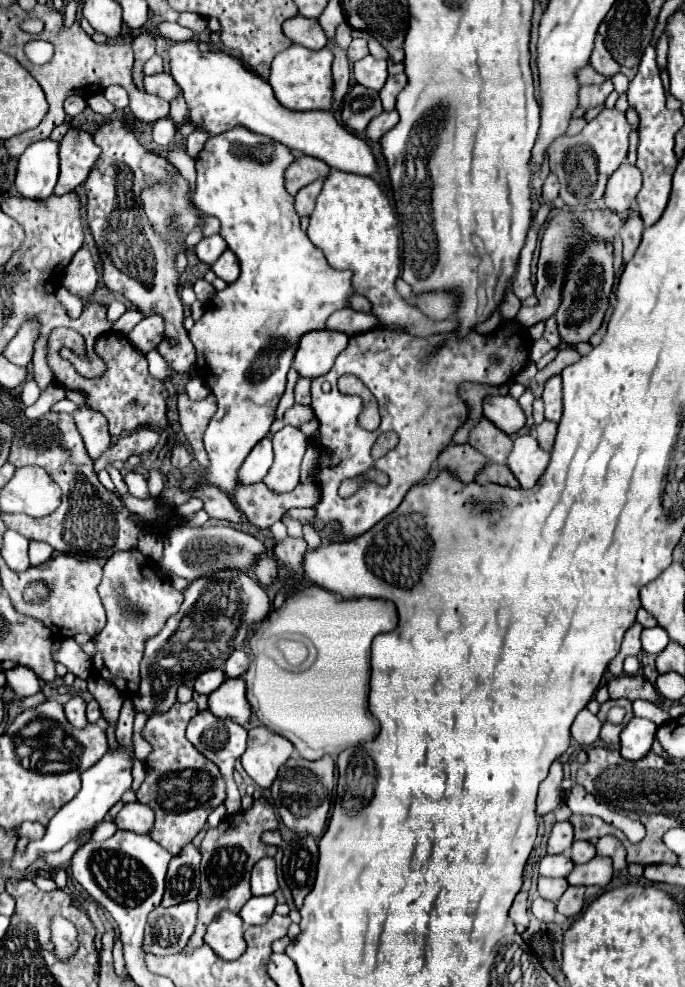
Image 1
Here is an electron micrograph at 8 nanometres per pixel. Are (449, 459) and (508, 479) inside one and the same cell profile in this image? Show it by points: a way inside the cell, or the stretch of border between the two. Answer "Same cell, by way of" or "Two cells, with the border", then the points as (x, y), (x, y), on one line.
Two cells, with the border (475, 481), (475, 477), (478, 475), (478, 472), (480, 472), (480, 470), (482, 470), (482, 468), (487, 464), (487, 461)

